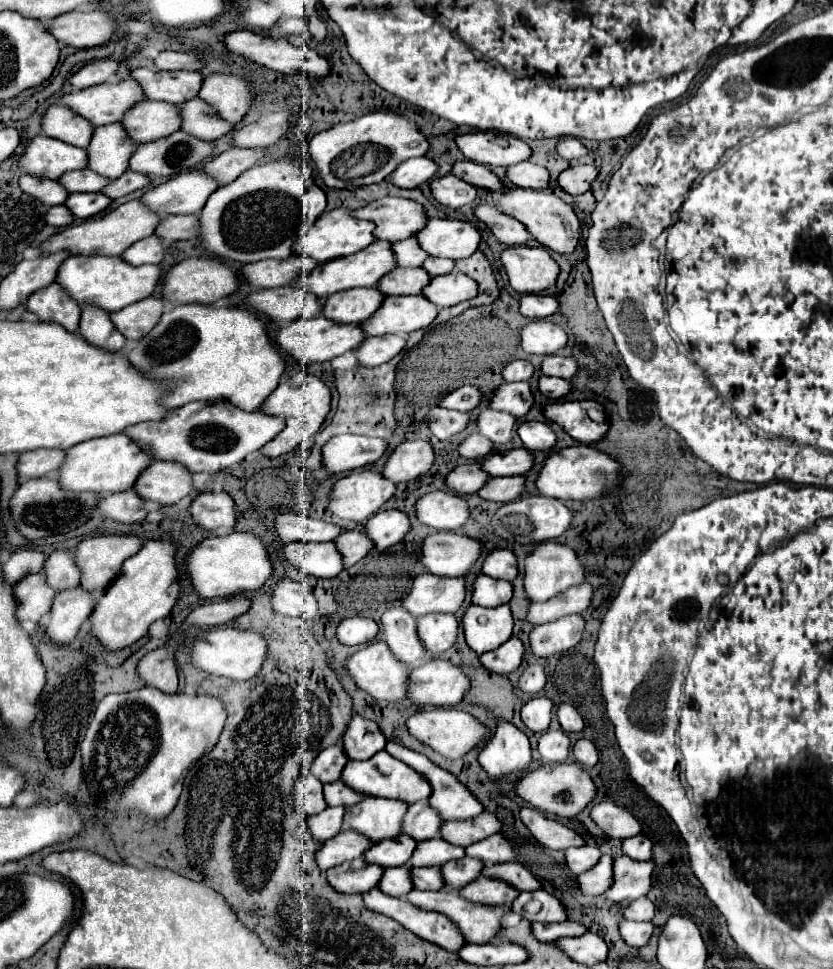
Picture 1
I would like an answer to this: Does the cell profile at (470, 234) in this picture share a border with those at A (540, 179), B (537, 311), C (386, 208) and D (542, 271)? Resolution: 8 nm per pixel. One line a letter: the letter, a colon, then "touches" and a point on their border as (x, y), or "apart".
A: apart
B: apart
C: touches (422, 228)
D: apart

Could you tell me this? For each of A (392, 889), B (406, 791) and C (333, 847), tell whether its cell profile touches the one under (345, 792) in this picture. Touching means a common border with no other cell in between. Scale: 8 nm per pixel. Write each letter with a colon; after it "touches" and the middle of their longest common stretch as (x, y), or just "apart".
A: apart
B: touches (352, 787)
C: apart

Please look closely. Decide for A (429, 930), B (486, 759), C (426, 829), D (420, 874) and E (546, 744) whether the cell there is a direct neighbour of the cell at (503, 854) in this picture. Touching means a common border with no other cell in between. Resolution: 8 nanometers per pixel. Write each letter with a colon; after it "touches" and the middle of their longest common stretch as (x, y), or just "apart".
A: apart
B: apart
C: apart
D: apart
E: apart

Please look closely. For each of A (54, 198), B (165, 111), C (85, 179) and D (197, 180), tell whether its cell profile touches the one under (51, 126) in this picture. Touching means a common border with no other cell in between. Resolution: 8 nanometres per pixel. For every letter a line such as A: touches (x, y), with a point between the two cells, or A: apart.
A: apart
B: apart
C: apart
D: apart

